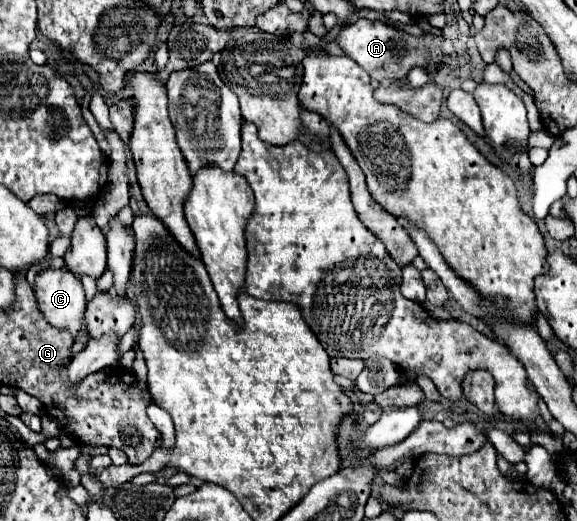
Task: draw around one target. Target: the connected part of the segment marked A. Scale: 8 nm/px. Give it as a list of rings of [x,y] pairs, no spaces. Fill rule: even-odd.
[[[359,18],[357,22],[343,24],[339,28],[339,34],[337,34],[335,42],[343,48],[345,54],[349,54],[349,58],[353,58],[375,80],[405,78],[409,68],[423,66],[427,62],[429,52],[433,56],[437,56],[437,60],[441,60],[439,54],[443,52],[441,46],[439,46],[439,36],[429,34],[427,38],[415,38],[407,32],[401,34],[401,32],[389,28],[381,20],[365,20],[365,18]],[[423,54],[425,54],[425,58],[423,58]]]

